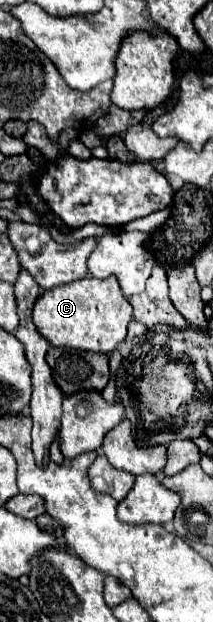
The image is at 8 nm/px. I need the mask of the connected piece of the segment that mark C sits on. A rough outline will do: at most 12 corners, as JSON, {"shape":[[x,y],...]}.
{"shape":[[115,277],[43,291],[51,347],[113,353],[133,307]]}

